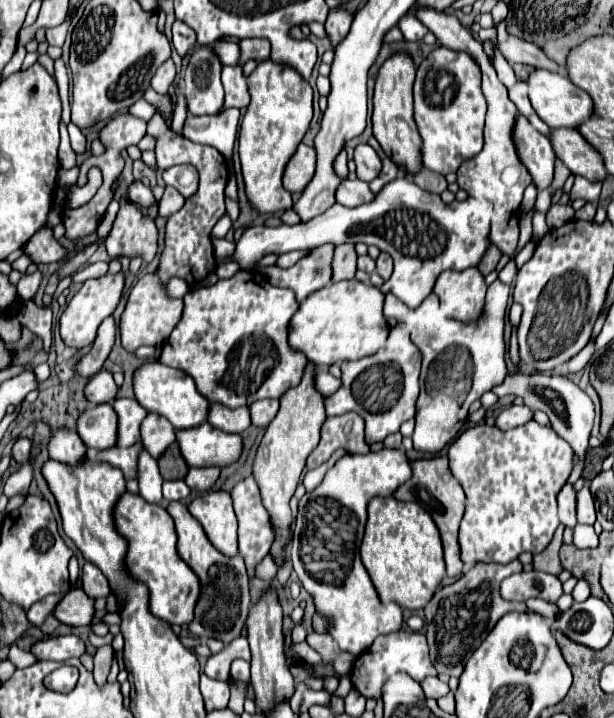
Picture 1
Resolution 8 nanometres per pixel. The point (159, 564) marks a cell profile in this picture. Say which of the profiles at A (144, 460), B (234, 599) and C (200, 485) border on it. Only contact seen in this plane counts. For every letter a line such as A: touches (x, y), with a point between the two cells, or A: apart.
A: touches (145, 499)
B: touches (185, 563)
C: apart

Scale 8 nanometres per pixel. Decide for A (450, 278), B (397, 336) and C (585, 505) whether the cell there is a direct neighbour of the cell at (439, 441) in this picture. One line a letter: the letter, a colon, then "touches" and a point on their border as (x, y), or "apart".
A: touches (479, 313)
B: touches (420, 362)
C: apart

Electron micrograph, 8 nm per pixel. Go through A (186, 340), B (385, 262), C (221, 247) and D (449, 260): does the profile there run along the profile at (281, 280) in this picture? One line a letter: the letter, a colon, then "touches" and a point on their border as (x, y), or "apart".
A: touches (280, 286)
B: apart
C: apart
D: touches (322, 244)

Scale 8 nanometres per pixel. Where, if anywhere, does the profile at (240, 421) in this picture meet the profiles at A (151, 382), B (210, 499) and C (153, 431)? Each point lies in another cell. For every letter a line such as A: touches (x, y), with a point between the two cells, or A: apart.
A: touches (208, 411)
B: apart
C: apart

